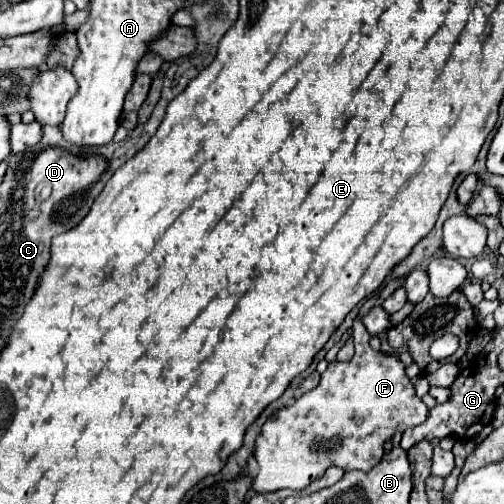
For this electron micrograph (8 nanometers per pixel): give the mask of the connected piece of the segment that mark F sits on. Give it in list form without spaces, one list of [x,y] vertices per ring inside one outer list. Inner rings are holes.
[[[368,299],[362,305],[358,317],[354,319],[352,337],[354,337],[356,353],[352,361],[348,363],[332,361],[328,369],[322,373],[322,381],[318,383],[316,389],[298,397],[292,403],[292,407],[288,405],[288,407],[274,411],[264,423],[262,433],[256,439],[256,447],[254,447],[254,459],[258,461],[258,467],[260,467],[252,483],[252,489],[256,493],[268,493],[268,491],[280,491],[280,489],[304,489],[314,479],[324,475],[324,471],[330,465],[336,465],[344,471],[372,469],[384,455],[384,443],[396,431],[406,431],[408,427],[424,423],[428,407],[422,403],[420,397],[414,395],[414,387],[404,373],[404,363],[396,355],[382,355],[380,351],[374,351],[368,345],[370,333],[360,323],[360,317],[366,311],[370,311],[374,305],[376,301]]]

